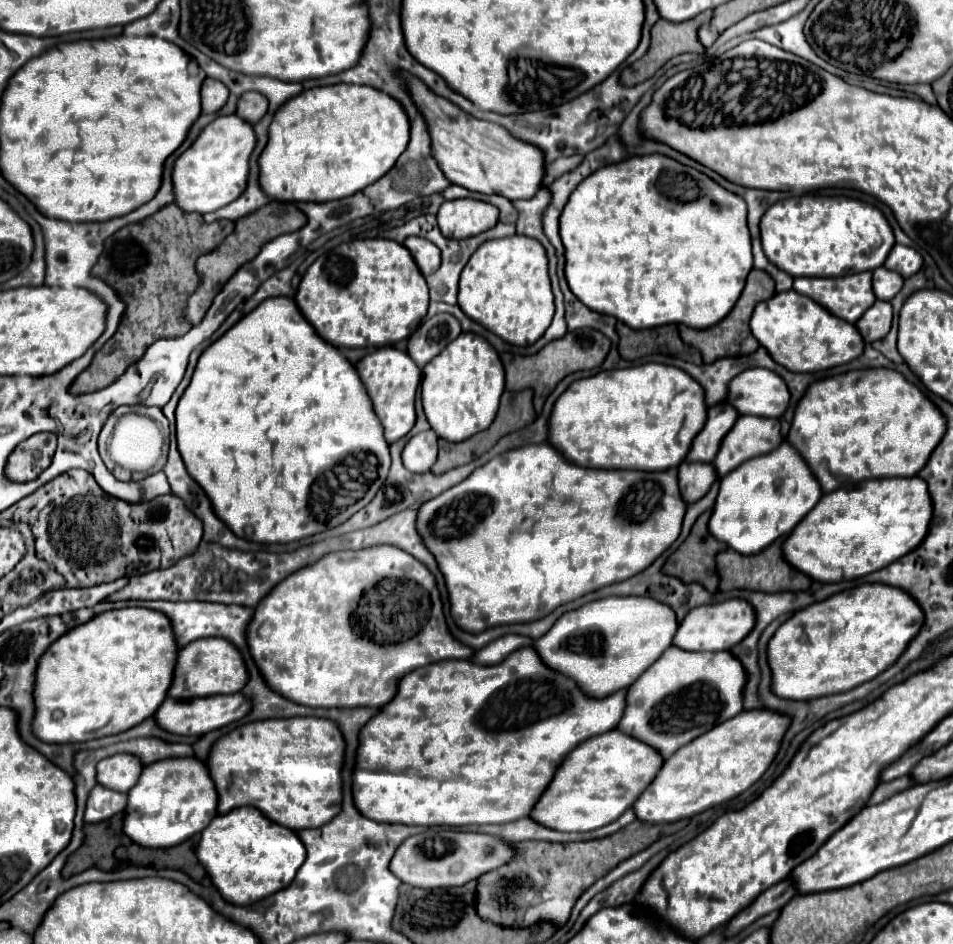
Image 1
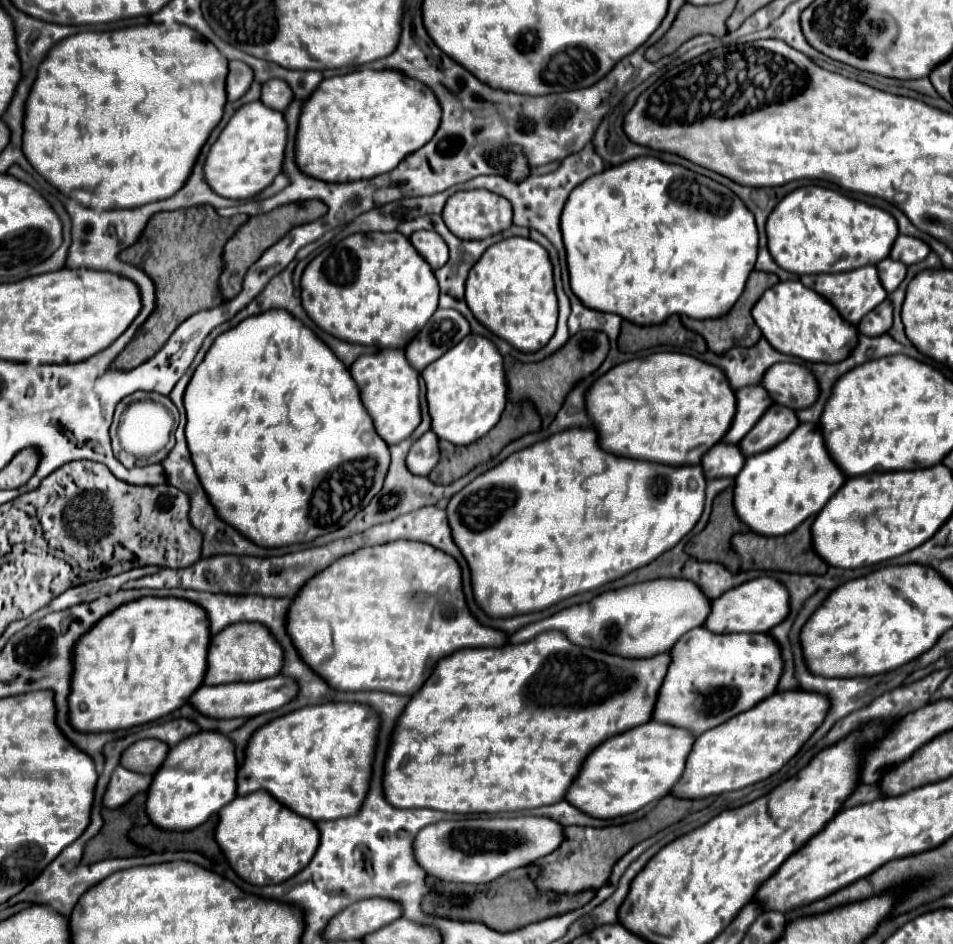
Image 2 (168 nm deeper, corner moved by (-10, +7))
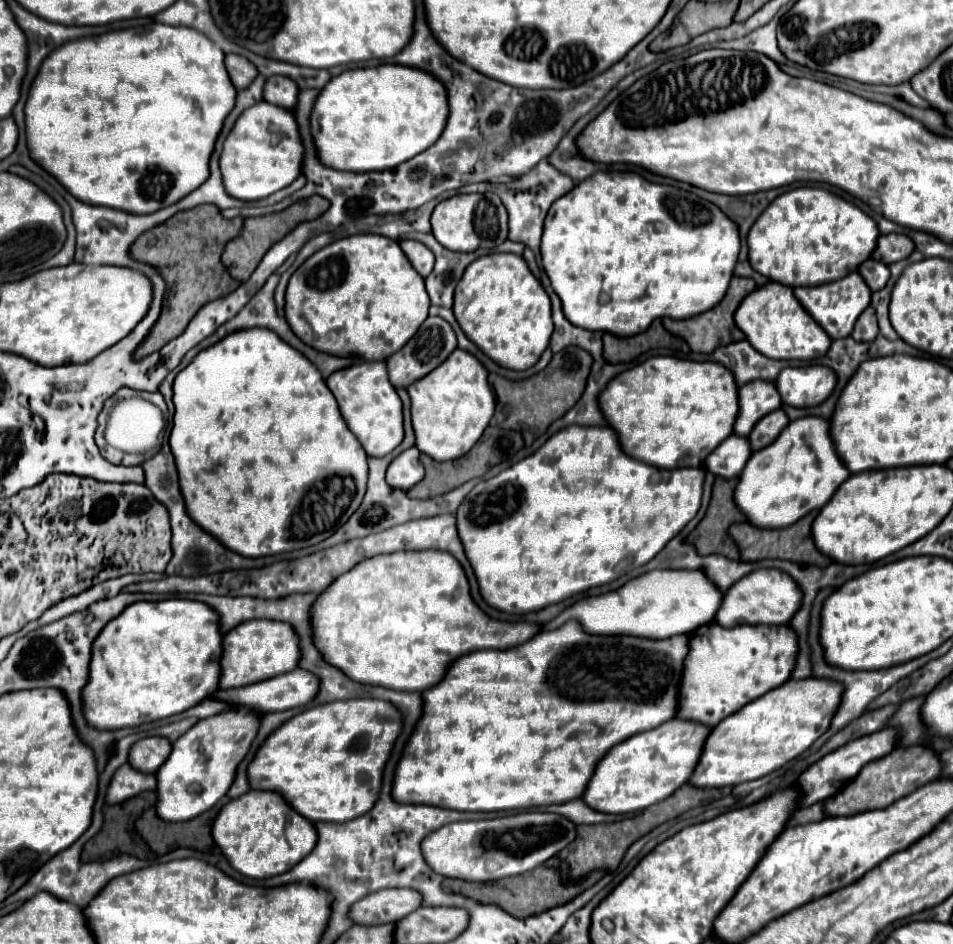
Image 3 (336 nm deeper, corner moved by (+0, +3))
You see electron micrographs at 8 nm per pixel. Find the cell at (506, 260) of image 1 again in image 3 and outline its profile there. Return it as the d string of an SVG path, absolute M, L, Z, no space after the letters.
M493 253L475 259L455 287L453 313L467 339L497 365L513 371L533 367L553 333L549 295L531 275L525 259L513 253Z

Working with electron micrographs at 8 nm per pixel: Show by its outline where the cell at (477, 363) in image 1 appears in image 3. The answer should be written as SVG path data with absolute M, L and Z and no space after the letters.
M455 349L439 369L415 381L409 389L411 423L415 447L435 461L463 457L483 435L495 411L495 395L487 381L485 367L467 351Z

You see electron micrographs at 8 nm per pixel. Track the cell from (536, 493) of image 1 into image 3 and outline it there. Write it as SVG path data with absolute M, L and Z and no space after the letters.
M569 425L561 431L557 431L539 451L533 455L525 457L523 461L515 463L513 467L501 471L497 477L491 477L487 481L481 481L473 487L473 491L465 497L461 507L457 509L457 529L459 537L465 545L467 559L473 565L475 577L479 581L479 591L483 599L501 611L507 611L511 615L523 615L531 611L539 611L547 605L559 603L567 597L573 597L581 591L587 591L591 587L609 583L623 575L627 569L635 569L651 561L665 545L671 541L699 511L701 507L701 495L703 495L703 481L705 481L705 469L703 467L681 467L681 469L659 469L651 467L647 463L641 463L637 459L631 459L627 453L621 451L619 437L615 429L611 427L579 427L579 425Z

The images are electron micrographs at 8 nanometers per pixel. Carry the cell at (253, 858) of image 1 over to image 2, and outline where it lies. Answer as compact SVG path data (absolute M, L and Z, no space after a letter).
M255 791L225 805L219 811L215 837L233 871L247 883L259 887L277 885L297 875L311 861L319 845L315 823L289 811L267 791Z

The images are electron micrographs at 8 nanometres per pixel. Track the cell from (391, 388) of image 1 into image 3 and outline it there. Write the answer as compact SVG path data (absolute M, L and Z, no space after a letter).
M361 361L341 371L331 373L327 387L339 403L339 411L359 439L369 457L385 457L403 441L403 413L401 399L387 379L387 367L383 361Z

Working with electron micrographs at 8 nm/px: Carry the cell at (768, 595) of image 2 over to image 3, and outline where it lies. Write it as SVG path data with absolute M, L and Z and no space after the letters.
M759 569L755 573L749 573L743 577L743 581L737 581L727 593L721 603L721 609L715 615L715 621L723 627L733 625L785 625L793 619L797 609L801 607L801 589L795 585L793 577L789 573L783 573L779 569Z

